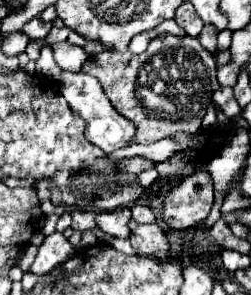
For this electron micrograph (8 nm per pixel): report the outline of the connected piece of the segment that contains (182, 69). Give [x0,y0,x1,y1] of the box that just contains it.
[82,33,220,145]

